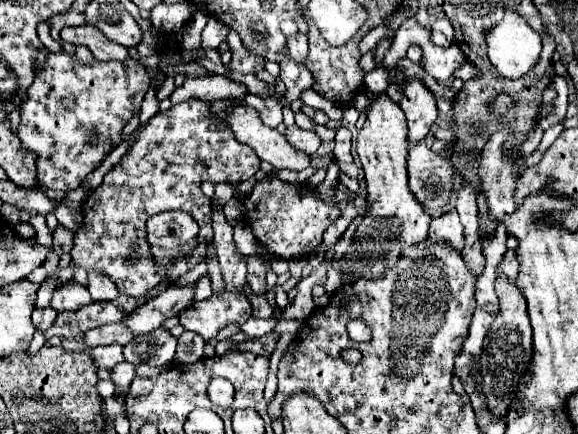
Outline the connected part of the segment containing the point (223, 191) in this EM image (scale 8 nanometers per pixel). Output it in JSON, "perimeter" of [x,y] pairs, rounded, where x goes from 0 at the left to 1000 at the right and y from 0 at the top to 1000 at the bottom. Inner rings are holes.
{"perimeter":[[[370,424],[370,456],[367,470],[374,475],[388,475],[405,447],[405,429],[401,424]]]}

